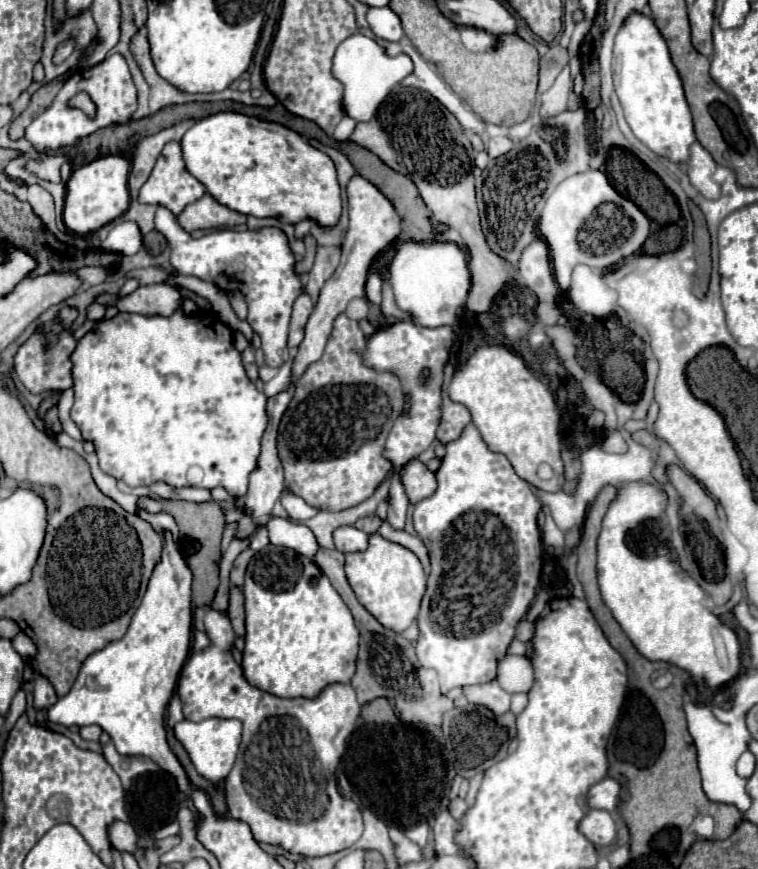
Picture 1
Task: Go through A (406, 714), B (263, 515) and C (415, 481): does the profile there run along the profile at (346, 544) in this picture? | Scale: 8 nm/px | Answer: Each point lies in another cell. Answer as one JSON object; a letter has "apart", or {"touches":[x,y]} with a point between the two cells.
{"A":{"touches":[340,551]},"B":"apart","C":"apart"}

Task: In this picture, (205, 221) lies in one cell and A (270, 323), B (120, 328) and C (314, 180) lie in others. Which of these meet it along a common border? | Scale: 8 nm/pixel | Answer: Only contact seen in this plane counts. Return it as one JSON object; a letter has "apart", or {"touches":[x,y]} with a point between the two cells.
{"A":{"touches":[222,228]},"B":"apart","C":{"touches":[225,205]}}

